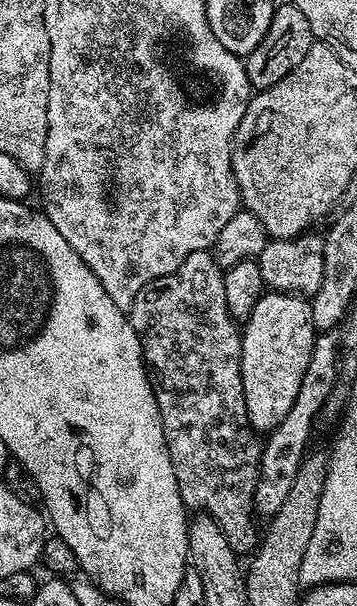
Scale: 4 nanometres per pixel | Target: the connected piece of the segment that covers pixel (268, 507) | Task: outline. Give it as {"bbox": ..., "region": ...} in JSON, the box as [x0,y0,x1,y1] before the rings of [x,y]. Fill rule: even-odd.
{"bbox":[254,353,340,517],"region":[[[312,353],[308,369],[304,369],[304,379],[300,381],[300,391],[292,401],[292,409],[284,416],[284,421],[272,429],[262,443],[262,455],[258,458],[258,476],[254,481],[254,510],[259,516],[271,517],[280,509],[296,479],[298,466],[308,454],[306,445],[310,441],[310,429],[314,417],[323,410],[340,371],[330,371],[330,363],[322,359],[321,353]]]}

